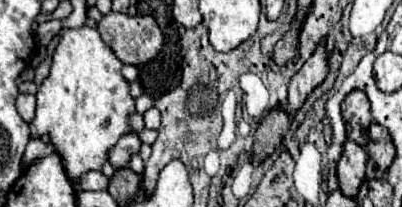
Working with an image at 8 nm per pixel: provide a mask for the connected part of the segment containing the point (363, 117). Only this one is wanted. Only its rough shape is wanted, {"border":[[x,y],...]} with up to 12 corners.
{"border":[[352,90],[342,102],[342,118],[350,124],[348,140],[366,146],[368,98]]}

